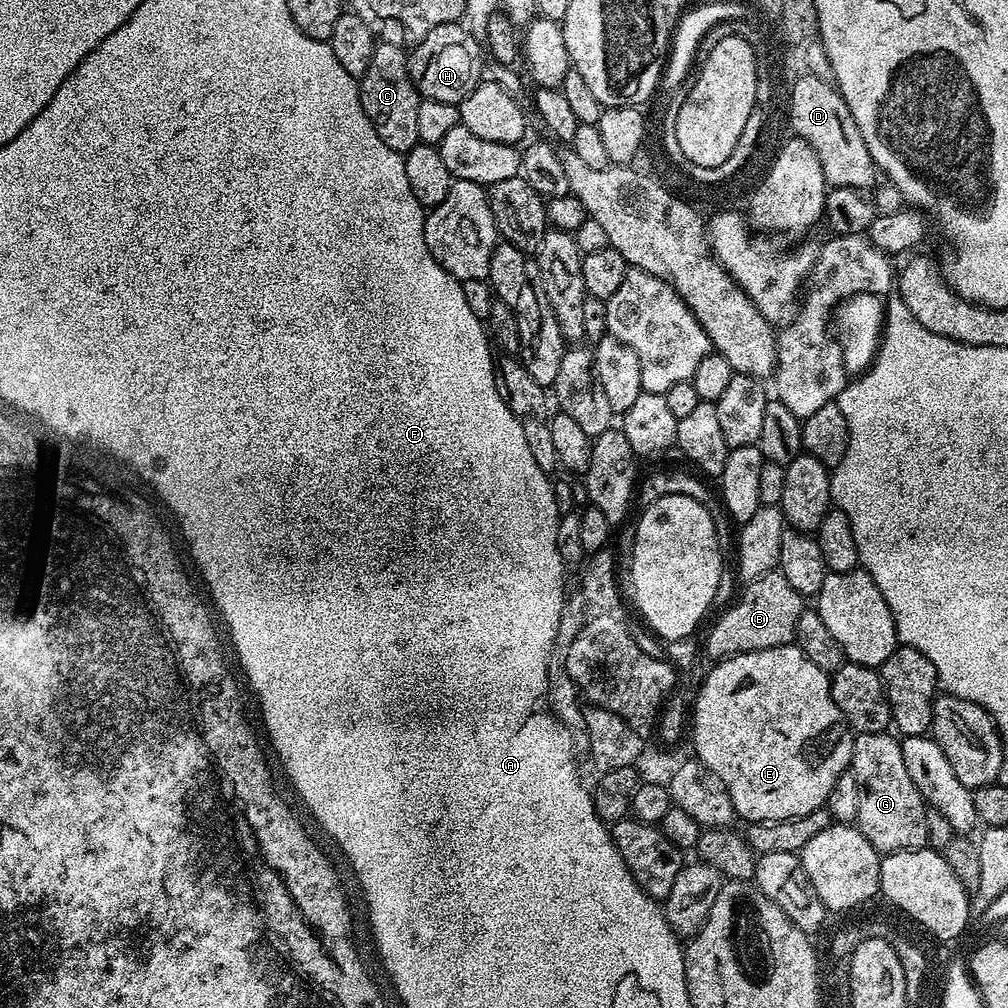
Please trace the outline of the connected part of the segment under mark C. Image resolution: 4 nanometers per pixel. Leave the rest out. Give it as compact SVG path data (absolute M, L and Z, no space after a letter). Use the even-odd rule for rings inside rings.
M377 43L370 66L366 66L366 74L358 80L360 101L362 110L366 110L366 118L370 118L374 130L378 130L378 138L382 138L390 150L401 154L420 143L418 106L422 97L408 73L408 57L409 53L401 45Z

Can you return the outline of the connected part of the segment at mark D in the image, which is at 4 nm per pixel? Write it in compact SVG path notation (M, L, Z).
M800 74L795 77L792 92L796 99L796 125L791 131L818 154L825 181L834 188L871 189L871 184L878 177L876 163L870 158L870 150L866 150L866 142L835 83L828 81L827 84L820 76Z

